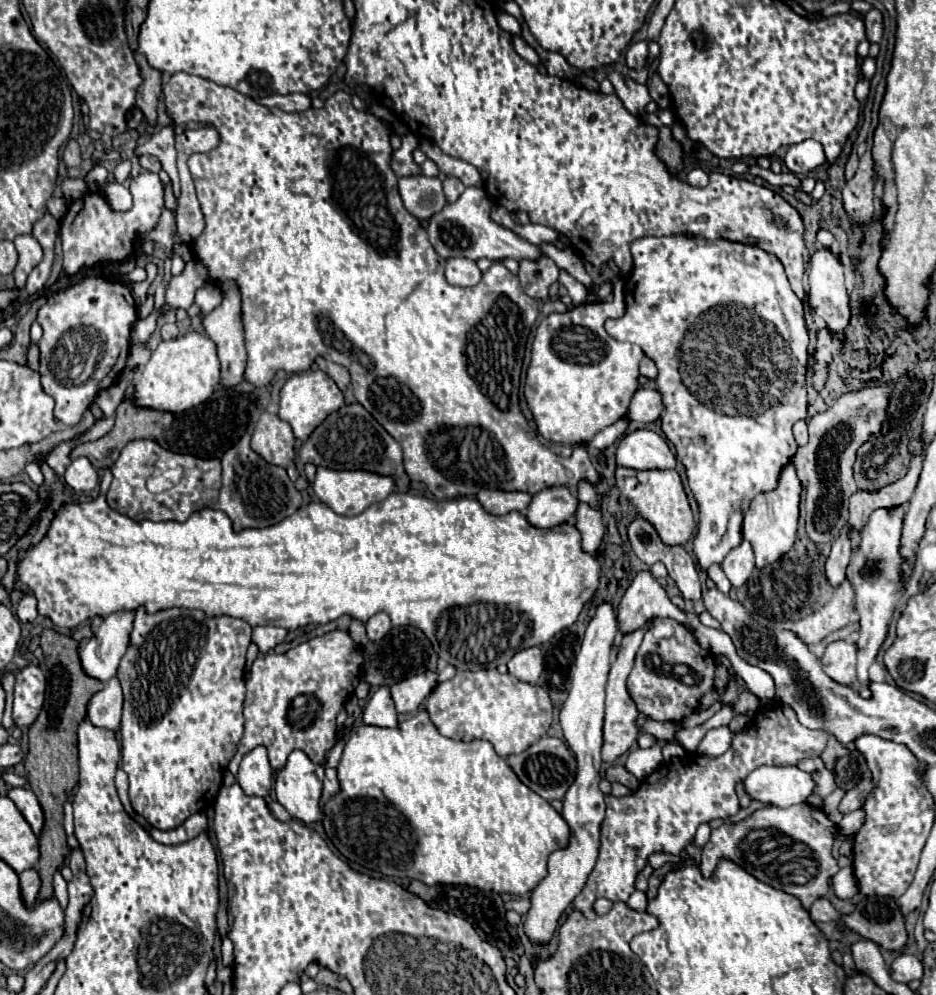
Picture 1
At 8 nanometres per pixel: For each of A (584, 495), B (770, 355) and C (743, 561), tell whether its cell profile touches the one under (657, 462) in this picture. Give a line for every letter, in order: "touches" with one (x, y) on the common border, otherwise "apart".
A: apart
B: touches (672, 448)
C: apart

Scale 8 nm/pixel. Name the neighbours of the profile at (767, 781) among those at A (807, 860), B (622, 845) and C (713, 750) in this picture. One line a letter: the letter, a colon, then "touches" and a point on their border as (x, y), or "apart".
A: touches (785, 807)
B: touches (770, 765)
C: apart

